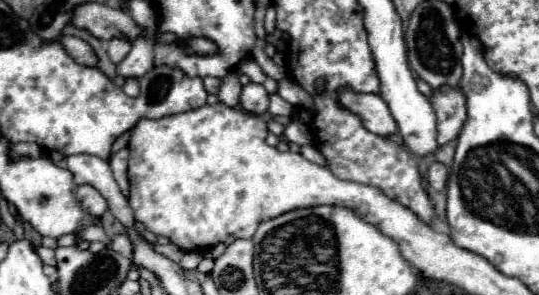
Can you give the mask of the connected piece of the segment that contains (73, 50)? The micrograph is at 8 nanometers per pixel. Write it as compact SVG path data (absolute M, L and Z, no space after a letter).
M61 37L61 43L65 45L67 53L79 63L79 65L87 65L87 67L97 67L97 55L91 49L89 43L85 43L83 39L77 37Z

